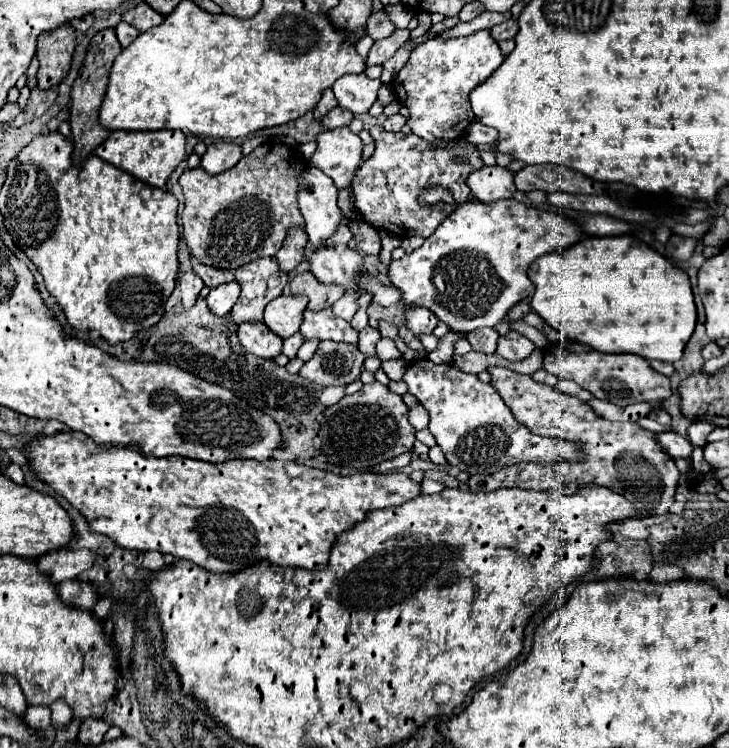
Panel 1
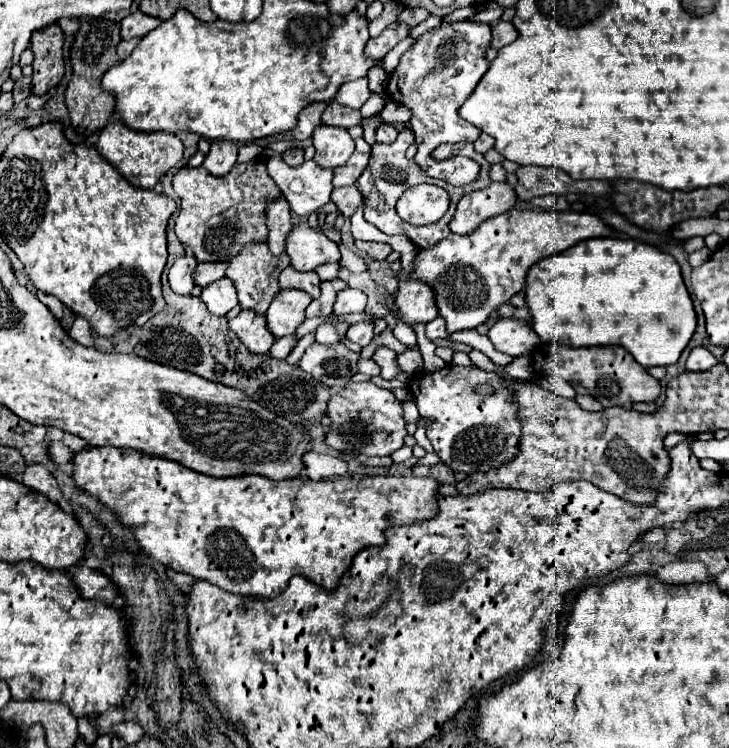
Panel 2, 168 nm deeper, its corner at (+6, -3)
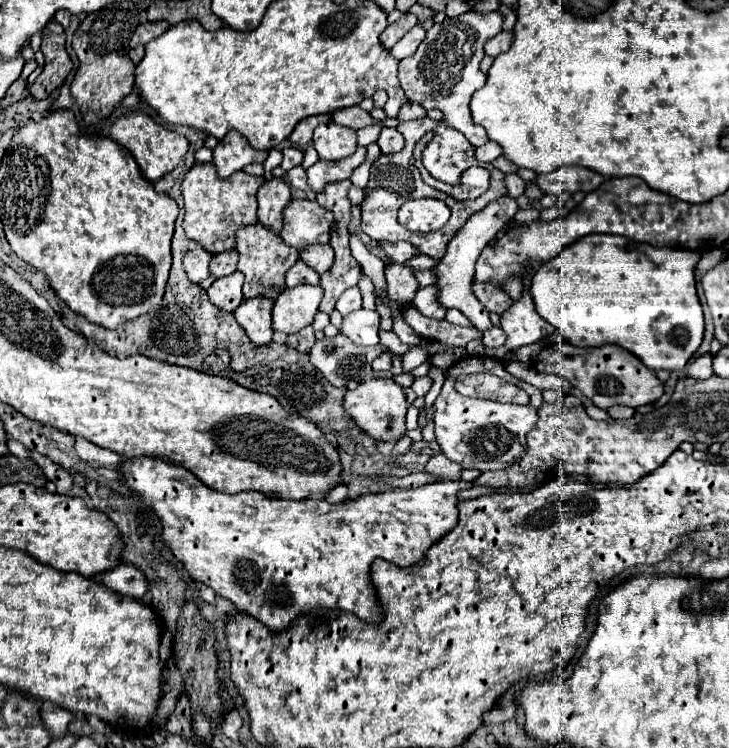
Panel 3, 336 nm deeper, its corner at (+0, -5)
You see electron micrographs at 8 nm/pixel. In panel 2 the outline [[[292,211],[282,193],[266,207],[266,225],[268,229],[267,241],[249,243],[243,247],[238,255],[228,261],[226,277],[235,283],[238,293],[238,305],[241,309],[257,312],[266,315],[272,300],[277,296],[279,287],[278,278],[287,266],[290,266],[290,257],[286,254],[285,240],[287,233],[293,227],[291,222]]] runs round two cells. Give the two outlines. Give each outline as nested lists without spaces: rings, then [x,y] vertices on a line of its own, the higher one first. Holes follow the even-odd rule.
[[[282,193],[266,207],[266,225],[268,229],[267,246],[272,256],[281,256],[285,250],[287,233],[293,227],[292,211]]]
[[[266,242],[246,244],[238,255],[228,261],[226,268],[226,277],[235,283],[237,289],[239,307],[266,315],[272,300],[282,290],[278,278],[287,266],[290,266],[290,257],[286,252],[272,256]]]

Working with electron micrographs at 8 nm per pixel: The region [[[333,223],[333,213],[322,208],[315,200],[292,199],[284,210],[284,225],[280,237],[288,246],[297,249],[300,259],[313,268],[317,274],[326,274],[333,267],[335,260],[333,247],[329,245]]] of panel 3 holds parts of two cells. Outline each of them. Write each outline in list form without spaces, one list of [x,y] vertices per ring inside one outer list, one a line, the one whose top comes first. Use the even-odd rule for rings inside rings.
[[[292,199],[284,210],[280,237],[288,246],[304,253],[312,245],[329,245],[334,215],[312,199]]]
[[[312,245],[309,249],[305,249],[304,253],[300,253],[300,259],[317,274],[322,275],[328,273],[333,267],[335,254],[330,245]]]

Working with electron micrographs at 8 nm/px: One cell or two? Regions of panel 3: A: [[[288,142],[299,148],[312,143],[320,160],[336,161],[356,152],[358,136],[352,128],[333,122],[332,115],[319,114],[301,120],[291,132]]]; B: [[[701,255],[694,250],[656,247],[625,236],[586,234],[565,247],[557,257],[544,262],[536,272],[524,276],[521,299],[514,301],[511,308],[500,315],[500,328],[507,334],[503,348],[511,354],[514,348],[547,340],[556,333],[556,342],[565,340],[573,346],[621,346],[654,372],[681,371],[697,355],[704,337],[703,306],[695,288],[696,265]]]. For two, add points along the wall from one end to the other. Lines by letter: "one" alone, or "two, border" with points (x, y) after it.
A: two, border (331, 121), (321, 123), (312, 132), (312, 142)
B: two, border (531, 275), (529, 292), (535, 310), (556, 332)

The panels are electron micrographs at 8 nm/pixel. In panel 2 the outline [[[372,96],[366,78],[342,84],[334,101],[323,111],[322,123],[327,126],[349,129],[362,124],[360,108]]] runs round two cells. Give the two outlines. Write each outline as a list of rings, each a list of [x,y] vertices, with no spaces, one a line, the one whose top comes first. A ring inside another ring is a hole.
[[[366,77],[342,84],[339,92],[337,92],[337,95],[334,98],[334,101],[340,102],[344,104],[344,106],[360,110],[363,104],[365,104],[371,96],[372,94],[369,91]]]
[[[329,101],[323,111],[322,123],[327,126],[349,129],[362,124],[362,114],[360,110],[344,106],[336,101]]]

